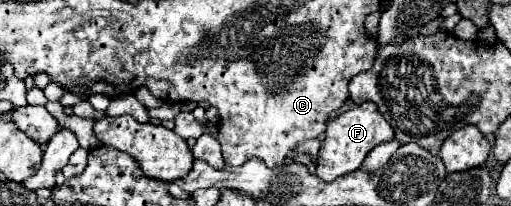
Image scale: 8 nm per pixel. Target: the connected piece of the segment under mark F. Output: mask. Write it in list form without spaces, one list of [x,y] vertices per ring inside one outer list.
[[[363,102],[361,106],[355,106],[355,108],[347,110],[347,112],[343,112],[335,120],[329,120],[325,136],[327,138],[325,138],[323,146],[321,146],[321,154],[319,154],[319,160],[317,160],[317,172],[315,174],[325,182],[333,182],[339,176],[355,172],[361,166],[361,162],[365,160],[365,156],[375,146],[379,146],[381,142],[391,140],[393,138],[393,128],[379,114],[375,104]]]

